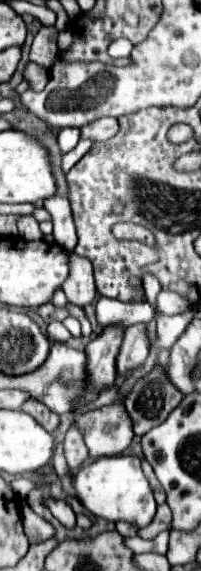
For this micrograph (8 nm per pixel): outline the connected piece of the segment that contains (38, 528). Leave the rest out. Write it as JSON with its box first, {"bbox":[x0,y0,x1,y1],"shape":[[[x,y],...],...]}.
{"bbox":[20,502,56,544],"shape":[[[26,502],[20,504],[20,520],[22,520],[24,534],[28,536],[30,544],[44,542],[48,538],[54,538],[54,534],[56,534],[54,526],[48,520],[44,520],[42,516],[38,516]]]}

